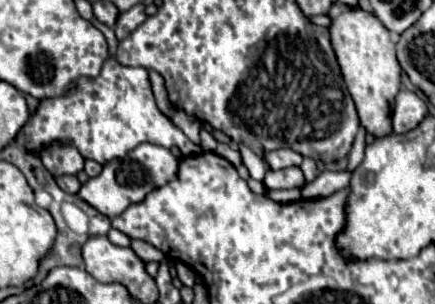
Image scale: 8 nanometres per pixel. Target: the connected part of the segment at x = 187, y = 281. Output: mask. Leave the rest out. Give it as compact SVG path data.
M178 261L176 263L177 277L181 280L182 284L187 287L193 287L195 284L195 272L188 265Z

